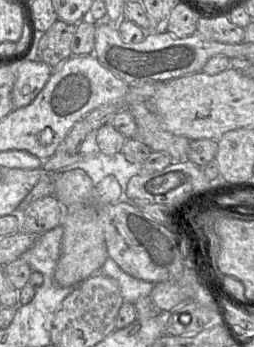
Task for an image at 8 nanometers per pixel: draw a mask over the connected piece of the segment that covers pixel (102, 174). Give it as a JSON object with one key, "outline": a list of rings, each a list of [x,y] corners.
{"outline":[[[97,131],[89,132],[81,143],[79,153],[82,160],[63,169],[82,169],[95,185],[98,185],[106,176],[114,175],[121,186],[123,198],[125,198],[129,180],[135,175],[146,175],[146,169],[141,164],[129,162],[122,151],[113,155],[101,153],[96,135]]]}

